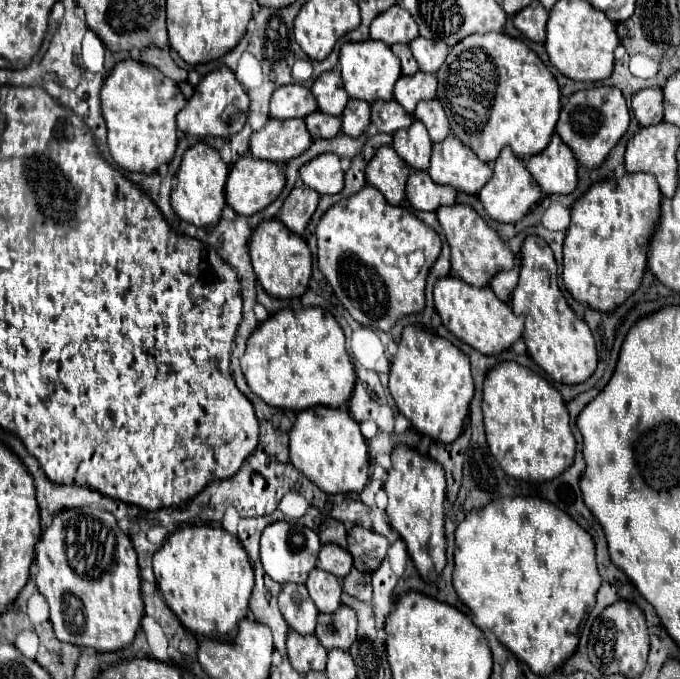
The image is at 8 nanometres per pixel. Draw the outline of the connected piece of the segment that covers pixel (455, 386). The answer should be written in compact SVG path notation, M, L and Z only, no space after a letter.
M406 326L398 342L398 354L392 358L388 388L398 410L410 420L416 432L436 442L454 442L454 438L462 434L474 394L474 382L468 356L446 338L424 328Z

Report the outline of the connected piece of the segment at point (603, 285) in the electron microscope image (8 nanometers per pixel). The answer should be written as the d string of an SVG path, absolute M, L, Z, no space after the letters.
M636 172L636 174L626 174L620 180L596 182L580 200L574 202L572 224L564 240L564 272L562 272L564 286L574 300L586 302L594 310L612 312L640 286L646 268L648 240L650 234L654 232L654 224L660 214L660 198L662 194L656 180L650 174Z

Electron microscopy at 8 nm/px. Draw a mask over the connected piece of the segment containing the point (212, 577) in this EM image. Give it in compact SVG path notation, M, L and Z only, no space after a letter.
M186 526L154 554L154 574L160 594L184 628L214 640L234 638L254 586L248 554L236 536L220 526Z

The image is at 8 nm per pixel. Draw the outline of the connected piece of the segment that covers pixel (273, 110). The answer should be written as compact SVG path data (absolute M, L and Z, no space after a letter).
M302 84L280 86L270 98L270 116L278 120L306 118L314 110L318 110L318 104L312 92Z

